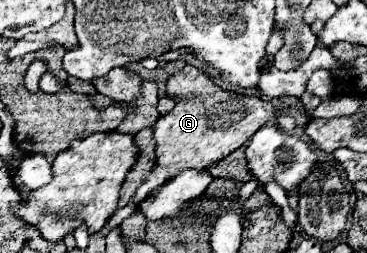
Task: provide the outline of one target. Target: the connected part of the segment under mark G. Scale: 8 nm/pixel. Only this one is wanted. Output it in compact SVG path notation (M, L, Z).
M184 66L180 72L176 72L168 80L166 88L176 106L168 114L160 116L154 126L156 166L132 196L130 202L134 204L146 200L156 186L164 184L184 168L206 170L208 164L214 164L220 158L228 156L232 150L240 148L256 132L256 128L284 114L284 110L280 110L274 102L220 88L218 84L214 84L214 78L210 74L194 66Z

